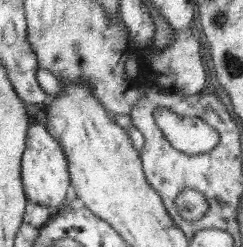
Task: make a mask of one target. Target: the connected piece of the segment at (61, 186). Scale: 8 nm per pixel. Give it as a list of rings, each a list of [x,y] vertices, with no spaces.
[[[31,124],[26,139],[26,151],[22,157],[22,178],[29,201],[52,207],[54,212],[65,208],[73,193],[70,176],[70,160],[58,139],[48,130],[48,126]]]

